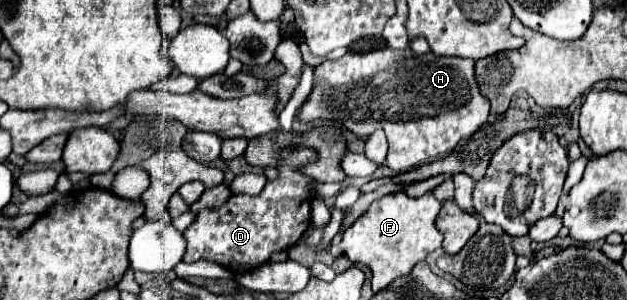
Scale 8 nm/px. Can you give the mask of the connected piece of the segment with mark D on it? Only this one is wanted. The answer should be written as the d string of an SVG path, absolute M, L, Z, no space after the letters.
M296 148L290 150L290 154L286 152L284 162L278 168L280 176L274 182L268 182L258 196L234 194L222 208L216 210L218 226L210 226L210 210L202 210L184 230L184 238L188 242L184 262L212 260L226 266L234 274L242 274L266 264L272 252L294 246L310 224L310 188L314 186L314 180L300 174L300 166L304 166L308 160L316 160L316 154L312 154L308 148Z

